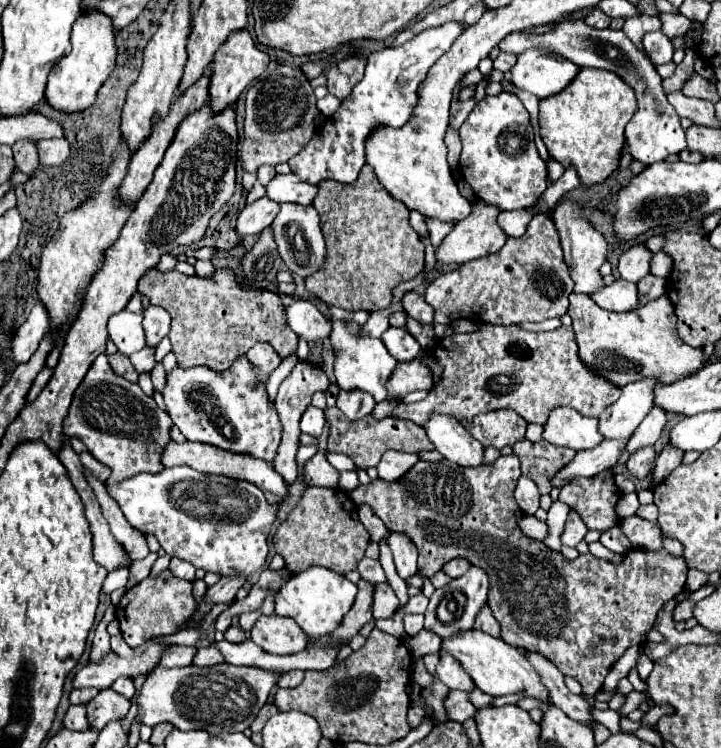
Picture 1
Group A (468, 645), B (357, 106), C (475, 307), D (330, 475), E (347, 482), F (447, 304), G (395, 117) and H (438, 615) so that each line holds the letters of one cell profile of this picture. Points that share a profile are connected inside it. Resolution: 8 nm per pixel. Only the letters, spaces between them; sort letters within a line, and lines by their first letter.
A
B G
C F
D
E
H

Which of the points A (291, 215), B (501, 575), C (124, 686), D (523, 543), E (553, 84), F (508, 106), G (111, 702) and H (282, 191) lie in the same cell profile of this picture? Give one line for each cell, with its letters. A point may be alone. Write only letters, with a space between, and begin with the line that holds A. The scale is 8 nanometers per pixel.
A
B D
C
E
F
G
H

